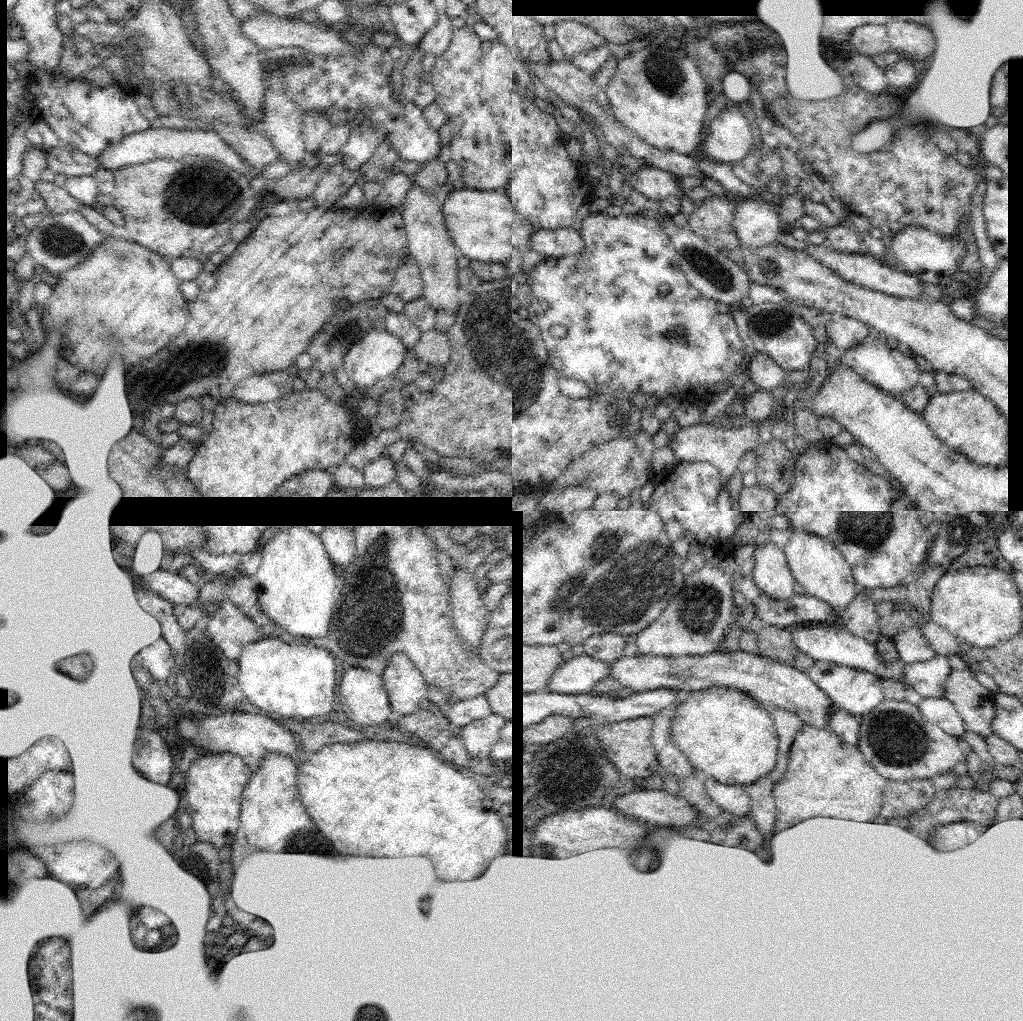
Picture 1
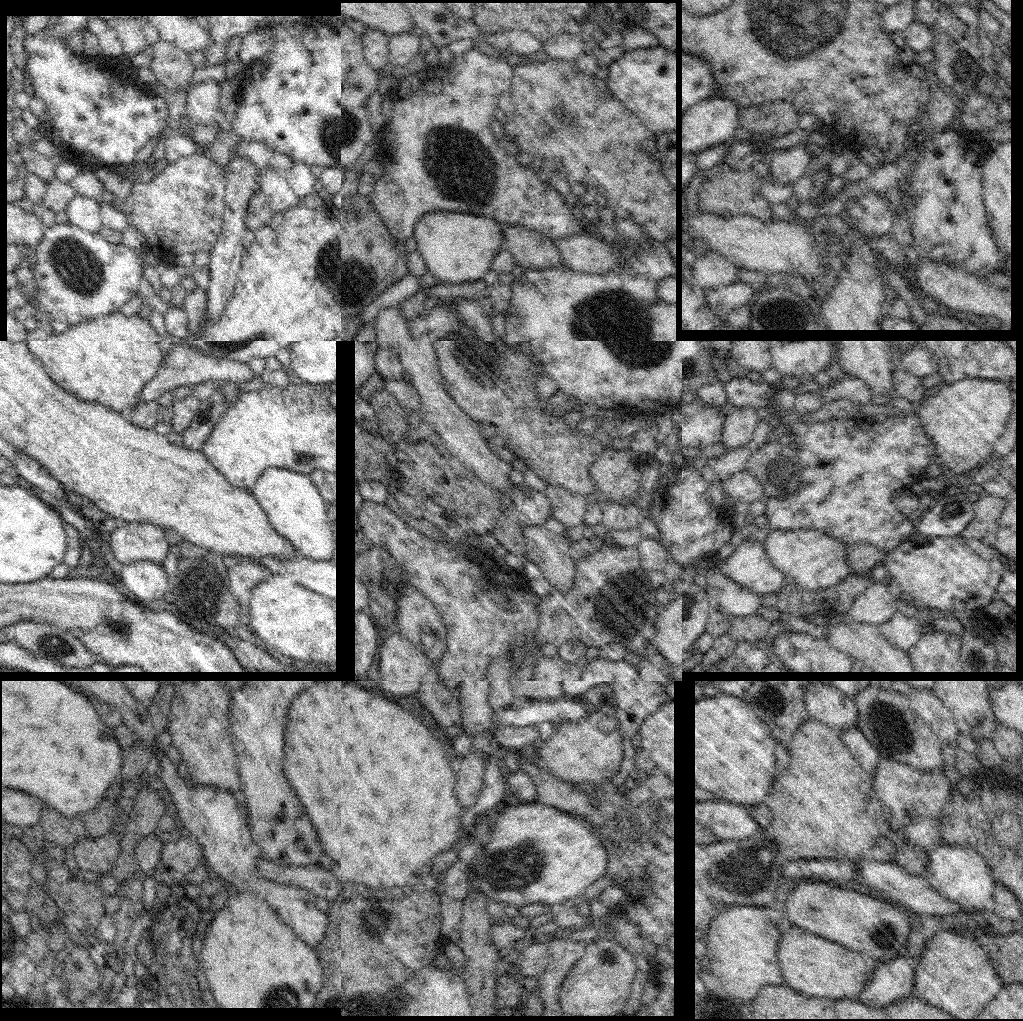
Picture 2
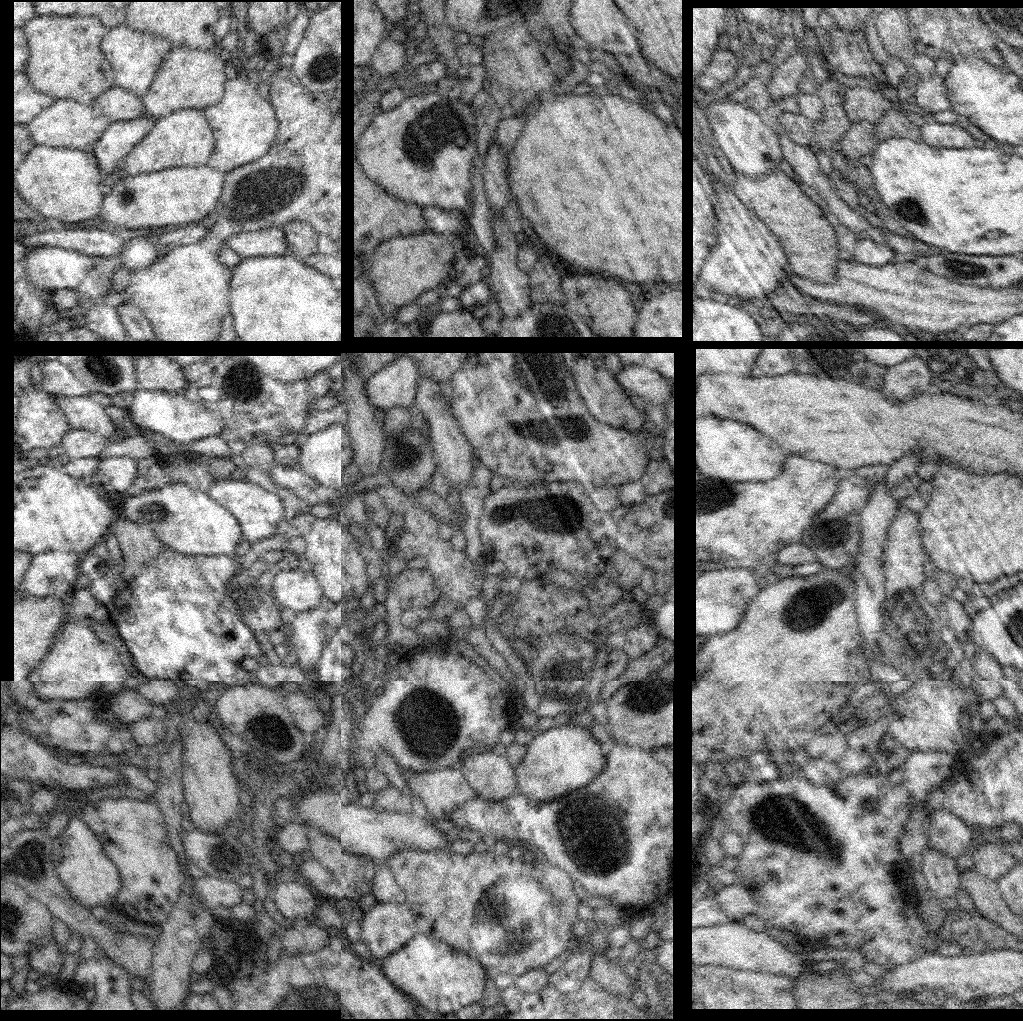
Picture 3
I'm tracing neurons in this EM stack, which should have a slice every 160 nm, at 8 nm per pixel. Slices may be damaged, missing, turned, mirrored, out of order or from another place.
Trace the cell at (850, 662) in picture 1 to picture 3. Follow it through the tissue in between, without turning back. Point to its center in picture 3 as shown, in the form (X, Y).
(82, 414)

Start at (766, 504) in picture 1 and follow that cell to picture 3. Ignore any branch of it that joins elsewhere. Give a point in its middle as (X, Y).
(298, 591)

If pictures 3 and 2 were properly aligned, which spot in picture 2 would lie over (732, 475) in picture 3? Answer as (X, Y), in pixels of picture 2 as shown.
(294, 473)

